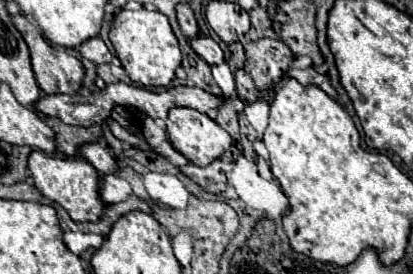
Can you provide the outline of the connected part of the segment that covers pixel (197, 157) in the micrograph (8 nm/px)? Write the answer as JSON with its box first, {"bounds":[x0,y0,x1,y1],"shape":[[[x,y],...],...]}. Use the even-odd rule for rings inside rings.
{"bounds":[165,108,233,166],"shape":[[[193,108],[169,110],[165,124],[167,138],[175,150],[197,166],[207,166],[209,162],[221,158],[221,154],[233,144],[231,136],[217,126],[217,122]]]}

